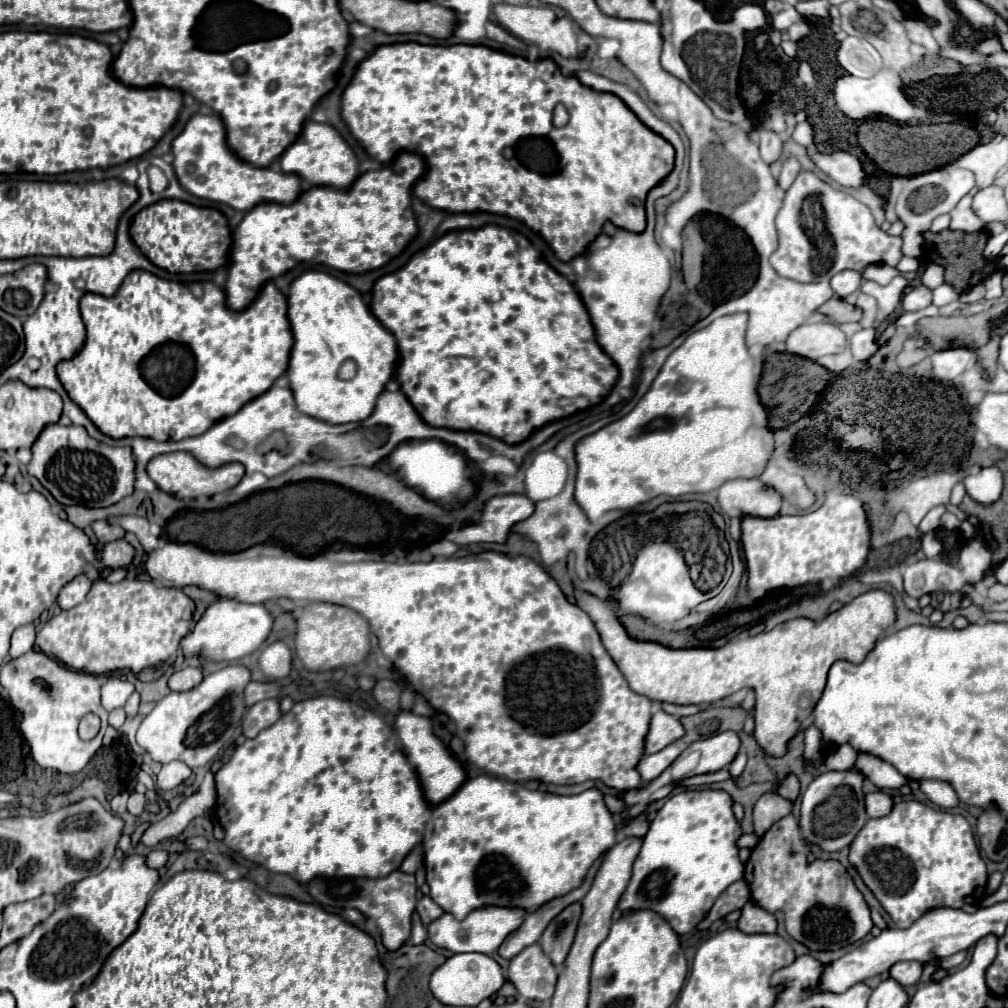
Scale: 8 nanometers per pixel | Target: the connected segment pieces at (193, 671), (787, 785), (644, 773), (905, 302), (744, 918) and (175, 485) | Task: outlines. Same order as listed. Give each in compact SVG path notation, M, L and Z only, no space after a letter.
M187 666L183 670L177 670L169 676L167 680L167 686L175 692L183 692L183 690L191 690L195 688L199 682L203 680L203 674L199 668L193 668L193 666Z
M789 774L789 776L781 782L781 786L777 788L777 792L779 792L783 798L787 798L787 800L795 800L795 798L799 796L799 780L797 780L793 774Z
M673 742L673 744L665 746L663 750L641 758L639 764L637 764L637 772L639 772L639 776L641 776L641 782L651 782L651 780L655 780L679 754L681 754L681 748Z
M917 284L913 292L905 294L903 300L901 300L901 306L905 312L917 312L917 310L923 310L931 304L931 290L925 288L923 284Z
M747 902L741 908L741 916L737 920L737 928L745 934L755 934L755 932L765 932L765 934L773 934L777 930L777 920L773 914L765 912L763 908L759 908L753 902Z
M169 452L169 454L159 454L151 458L147 464L147 474L157 484L157 488L163 492L175 494L177 498L197 498L197 496L213 496L219 492L227 492L243 478L245 470L237 462L223 464L211 470L203 466L199 460L195 460L189 452Z

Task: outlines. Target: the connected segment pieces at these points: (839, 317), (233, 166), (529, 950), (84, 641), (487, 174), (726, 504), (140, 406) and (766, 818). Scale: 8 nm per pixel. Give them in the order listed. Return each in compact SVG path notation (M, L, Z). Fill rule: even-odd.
M833 296L831 300L827 300L823 306L819 306L817 312L825 314L829 320L833 320L837 324L841 324L841 322L857 322L861 318L861 310L855 308L853 304L847 304L839 296Z
M193 114L185 124L183 132L171 142L173 168L179 184L191 194L227 204L235 210L251 210L259 202L295 202L299 196L299 176L273 172L271 168L259 168L243 162L235 156L235 152L227 146L225 128L217 114ZM187 164L195 164L195 172L187 172Z
M531 944L511 958L507 980L527 1000L549 1000L555 992L557 970L551 966L551 960L543 954L541 946Z
M125 578L117 584L97 580L89 590L87 598L79 606L63 610L61 614L53 616L37 632L35 644L41 652L53 654L57 660L61 660L65 666L73 670L83 670L89 674L111 674L115 670L129 668L137 674L143 668L155 666L157 662L163 662L175 654L175 650L179 648L179 638L183 638L183 634L187 634L187 630L191 628L193 610L193 600L179 588L167 588L155 582L141 582L135 578Z
M401 42L401 44L383 44L377 46L375 52L361 60L351 82L343 90L341 96L341 118L349 126L353 138L381 164L389 162L395 154L407 150L423 156L425 160L425 174L415 182L415 196L427 202L431 208L447 210L447 212L493 212L493 214L505 214L511 218L521 220L531 230L539 232L545 242L553 248L555 256L563 262L569 262L577 254L581 254L589 242L597 234L601 234L601 228L605 222L611 222L617 228L625 228L631 232L643 232L645 230L645 206L643 198L647 196L647 190L651 186L657 186L669 172L675 160L673 146L655 134L651 128L647 128L627 106L621 98L607 92L597 92L589 86L583 86L575 76L563 76L553 62L553 58L543 58L537 62L529 62L523 56L499 52L487 46L471 46L471 44L453 44L453 46L427 46L417 42ZM561 102L567 106L569 122L561 128L553 126L553 108Z
M757 478L729 480L717 488L721 512L729 518L773 518L781 510L781 496Z
M133 270L133 272L127 274L127 278L119 286L117 294L101 296L101 294L85 292L81 302L79 302L79 308L81 308L81 316L83 316L83 322L85 322L85 328L87 328L87 338L85 338L83 348L73 358L61 360L57 364L57 376L63 384L63 388L67 390L69 398L89 416L89 420L103 434L107 434L111 438L143 436L143 438L153 438L153 440L183 440L183 438L189 438L189 436L199 436L205 430L209 430L215 422L219 422L219 418L235 414L251 398L257 398L259 394L267 392L271 388L271 384L287 370L287 354L291 352L291 324L287 322L287 300L275 288L273 282L267 282L261 288L261 292L257 294L257 298L245 310L235 312L235 310L229 310L225 306L225 292L219 286L215 286L213 282L203 282L203 296L197 298L181 282L163 280L159 276L153 276L147 270Z
M763 794L755 804L753 824L755 834L763 836L779 818L791 814L791 810L781 810L781 796L779 794Z

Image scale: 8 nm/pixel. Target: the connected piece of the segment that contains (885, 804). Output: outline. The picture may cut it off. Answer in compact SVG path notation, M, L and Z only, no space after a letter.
M877 790L871 794L865 794L865 810L867 810L869 818L879 818L879 816L887 814L887 810L891 810L891 806L893 806L893 800L885 792Z

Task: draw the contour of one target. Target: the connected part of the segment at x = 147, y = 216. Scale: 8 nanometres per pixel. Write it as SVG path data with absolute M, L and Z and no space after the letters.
M159 200L143 208L133 216L129 234L155 266L173 274L215 270L227 262L231 246L231 230L219 210L193 206L183 200Z

